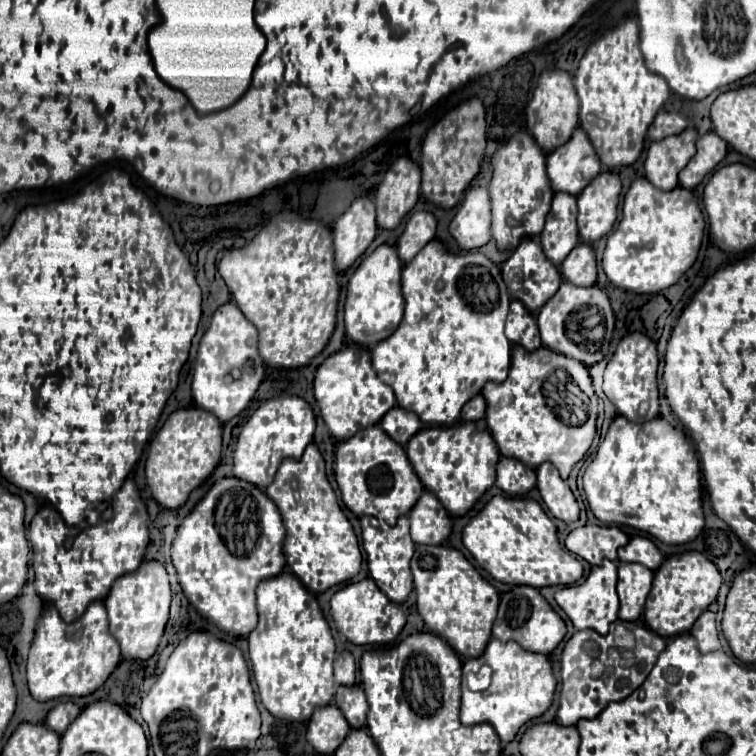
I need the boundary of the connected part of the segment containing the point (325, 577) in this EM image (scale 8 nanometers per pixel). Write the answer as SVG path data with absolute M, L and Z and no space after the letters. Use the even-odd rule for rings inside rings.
M310 443L304 451L304 455L300 459L284 459L276 471L274 481L266 487L266 495L276 503L276 507L280 509L284 527L286 527L286 539L284 539L284 555L286 561L290 565L290 569L294 571L294 575L314 593L322 593L332 585L344 583L350 577L354 577L360 571L362 565L362 553L360 553L360 545L358 545L358 537L350 525L350 521L346 519L346 515L342 513L338 501L336 501L336 493L328 483L326 477L326 467L324 467L324 459L318 451L318 447L314 443ZM292 481L298 483L298 487L292 487Z

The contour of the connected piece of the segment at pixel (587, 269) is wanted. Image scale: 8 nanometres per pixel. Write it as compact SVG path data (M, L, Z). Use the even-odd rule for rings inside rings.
M578 243L560 265L560 273L566 281L582 287L596 283L596 255L592 245Z

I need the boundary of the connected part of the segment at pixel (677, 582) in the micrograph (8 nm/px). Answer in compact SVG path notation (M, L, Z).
M684 551L666 557L664 563L654 571L652 589L644 605L646 625L654 629L654 633L658 633L660 637L672 637L690 631L700 613L716 601L720 583L722 577L718 567L700 551Z

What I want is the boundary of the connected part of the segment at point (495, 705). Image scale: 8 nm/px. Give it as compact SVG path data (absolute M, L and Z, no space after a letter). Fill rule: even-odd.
M490 639L484 653L476 659L466 659L462 669L464 669L464 683L462 683L460 721L464 725L490 723L496 729L502 743L512 741L526 721L540 717L550 707L556 691L556 681L548 657L542 653L524 651L516 641L502 643L498 639ZM480 665L492 667L492 683L486 691L470 691L466 685L466 675L478 671Z

